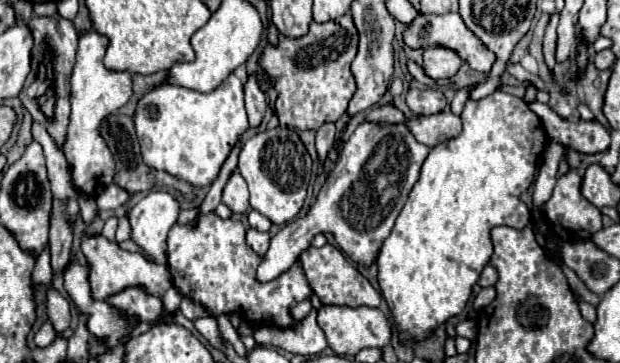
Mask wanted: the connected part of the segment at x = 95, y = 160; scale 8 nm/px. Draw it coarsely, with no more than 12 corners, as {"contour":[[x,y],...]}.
{"contour":[[81,35],[63,153],[75,187],[99,195],[113,157],[97,127],[131,97],[103,63],[109,39]]}

